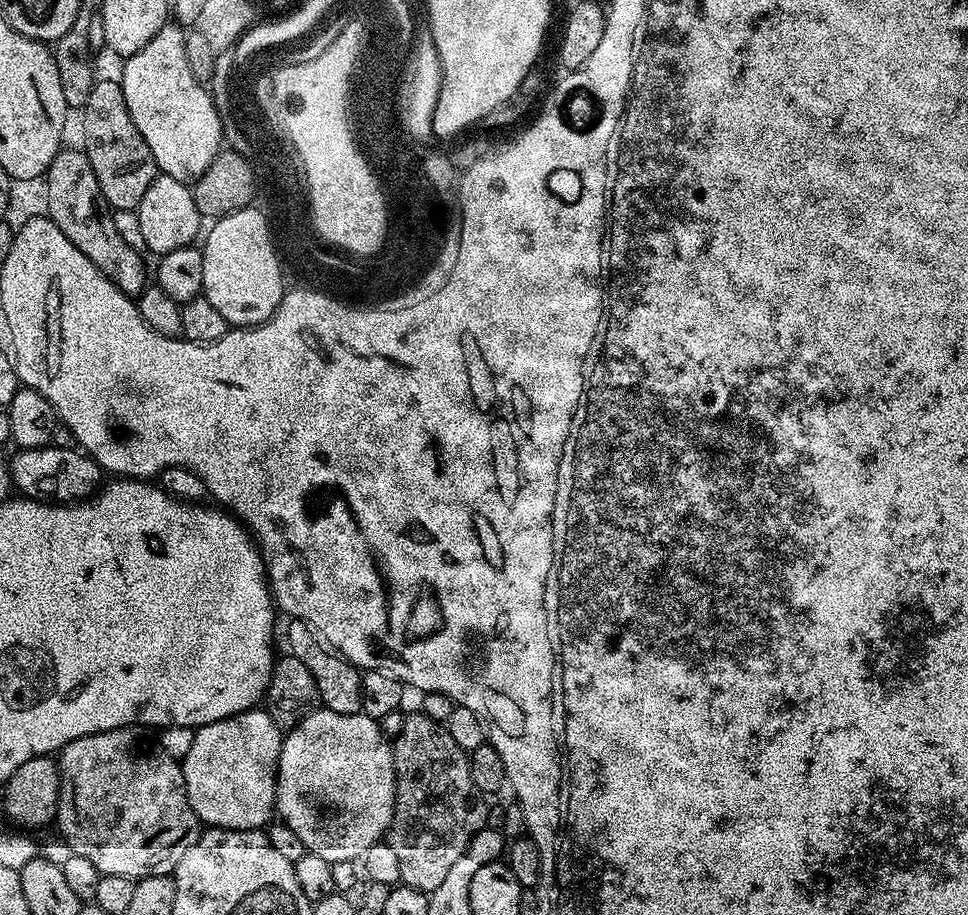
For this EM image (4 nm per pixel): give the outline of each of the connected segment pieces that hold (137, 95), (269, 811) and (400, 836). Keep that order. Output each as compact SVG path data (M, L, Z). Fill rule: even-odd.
M164 24L142 50L123 61L124 73L118 79L130 118L134 118L138 134L146 138L157 169L175 180L195 182L221 152L225 137L209 89L194 78L190 62L186 62L185 35L180 24Z
M267 710L240 712L218 722L196 729L194 743L182 762L186 794L201 825L229 828L239 832L260 830L273 819L276 806L276 775L280 751L284 745L282 729L270 718Z
M419 710L409 711L402 722L402 734L395 736L391 746L396 771L396 809L386 833L386 842L398 857L400 884L431 894L438 890L450 866L462 858L474 834L485 828L488 808L484 804L485 797L474 786L474 778L470 778L468 753L454 742L454 738L450 738L447 727L441 721Z

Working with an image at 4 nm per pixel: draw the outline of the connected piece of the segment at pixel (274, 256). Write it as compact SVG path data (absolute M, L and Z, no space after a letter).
M256 206L219 217L203 237L204 279L202 294L222 313L232 328L264 324L278 310L286 287L284 269L277 253L274 228Z

